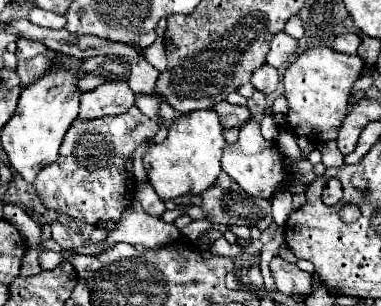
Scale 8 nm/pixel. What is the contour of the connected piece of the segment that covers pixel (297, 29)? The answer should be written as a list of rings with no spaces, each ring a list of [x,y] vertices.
[[[293,16],[293,18],[287,22],[287,26],[285,26],[285,32],[287,32],[291,38],[299,40],[299,38],[303,36],[303,26],[301,26],[301,20],[299,20],[297,16]]]

